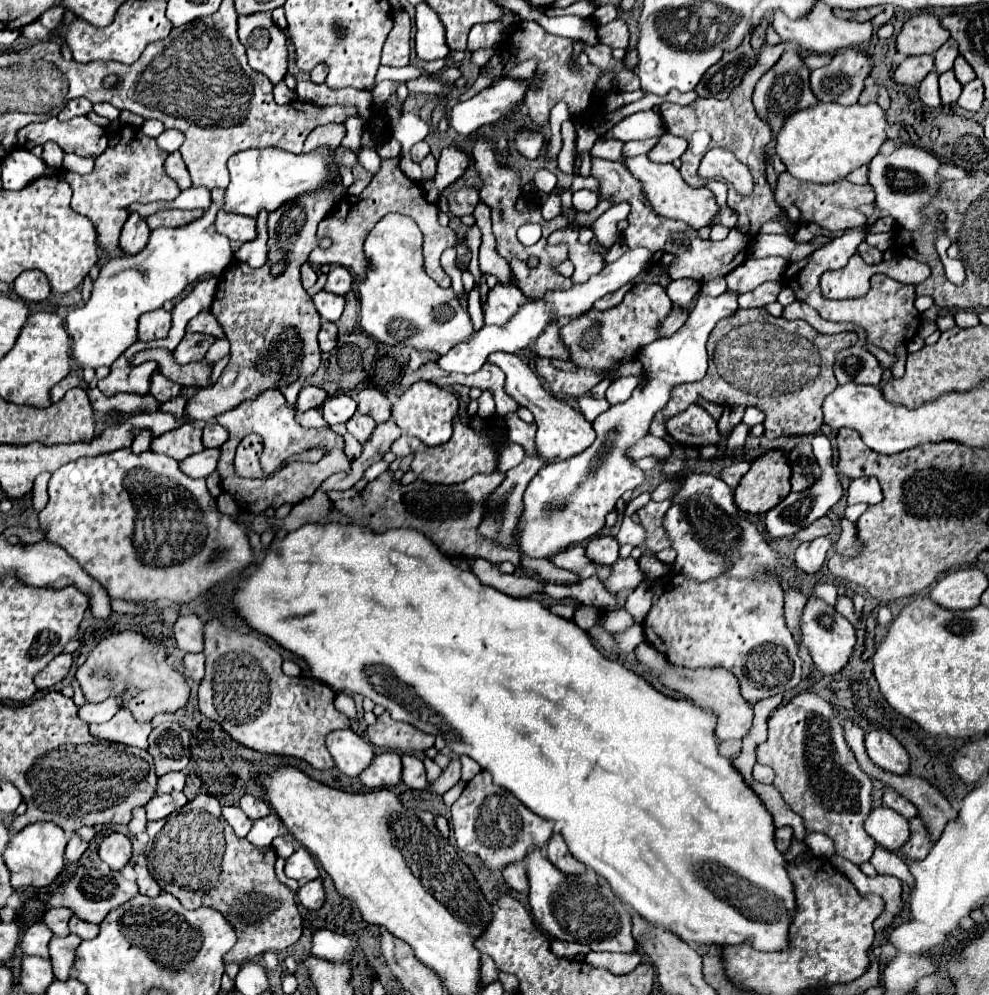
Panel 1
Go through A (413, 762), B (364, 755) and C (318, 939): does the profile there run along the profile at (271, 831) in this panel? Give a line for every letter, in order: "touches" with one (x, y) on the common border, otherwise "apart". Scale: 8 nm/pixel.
A: apart
B: apart
C: apart

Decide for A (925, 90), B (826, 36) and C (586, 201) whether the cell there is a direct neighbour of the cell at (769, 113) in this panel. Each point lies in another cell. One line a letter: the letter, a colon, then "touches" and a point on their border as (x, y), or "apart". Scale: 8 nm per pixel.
A: apart
B: touches (797, 47)
C: apart

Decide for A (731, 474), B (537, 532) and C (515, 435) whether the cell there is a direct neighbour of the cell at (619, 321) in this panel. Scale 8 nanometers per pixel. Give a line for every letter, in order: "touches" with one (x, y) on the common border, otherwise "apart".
A: apart
B: touches (645, 346)
C: apart

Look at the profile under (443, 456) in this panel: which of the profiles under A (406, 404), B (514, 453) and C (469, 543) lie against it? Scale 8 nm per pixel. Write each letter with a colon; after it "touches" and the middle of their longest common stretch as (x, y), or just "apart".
A: touches (443, 442)
B: touches (497, 453)
C: touches (457, 482)

